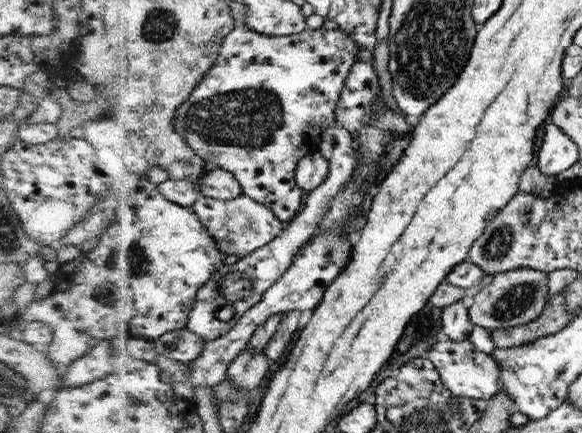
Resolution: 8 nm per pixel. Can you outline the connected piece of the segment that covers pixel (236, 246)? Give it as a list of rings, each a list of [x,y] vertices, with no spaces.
[[[247,195],[239,196],[235,200],[203,197],[192,209],[205,223],[220,249],[227,255],[234,254],[239,258],[245,258],[260,248],[268,246],[287,228],[273,207],[257,202],[255,198]]]

